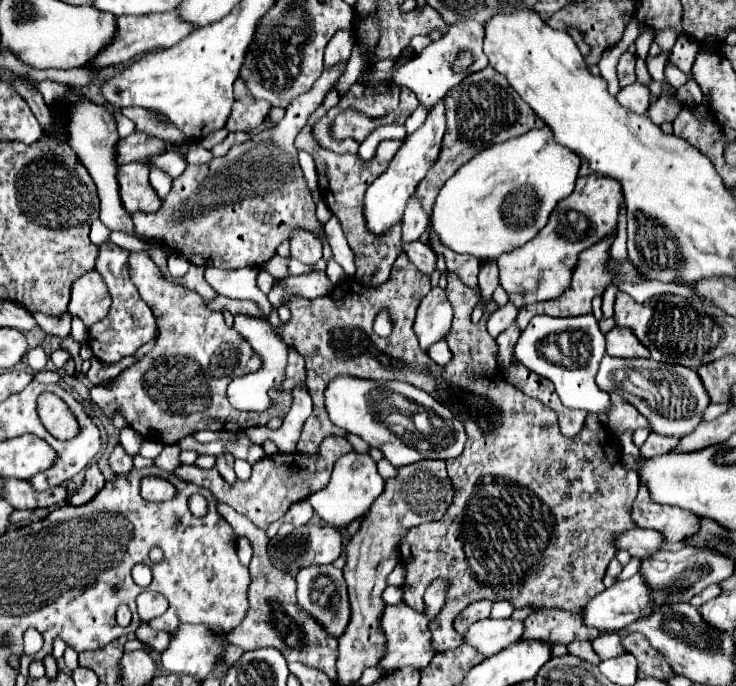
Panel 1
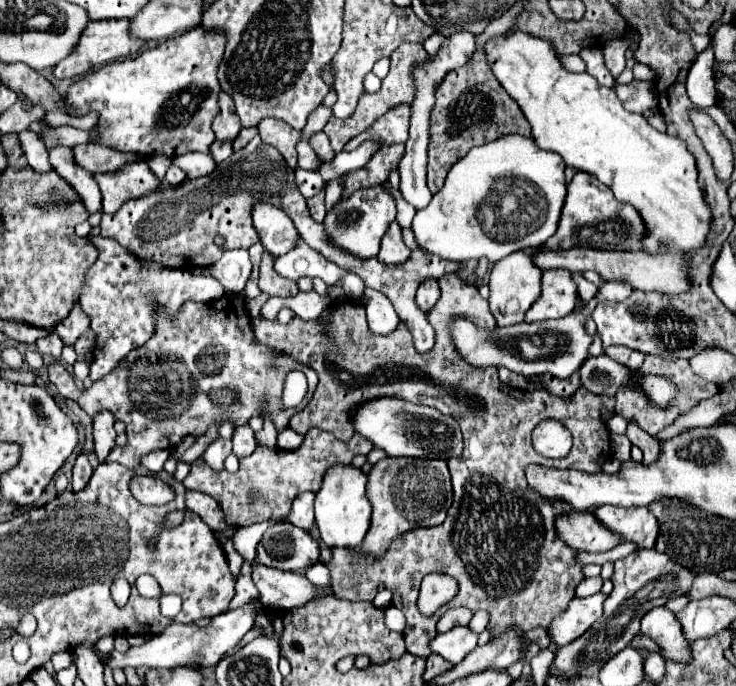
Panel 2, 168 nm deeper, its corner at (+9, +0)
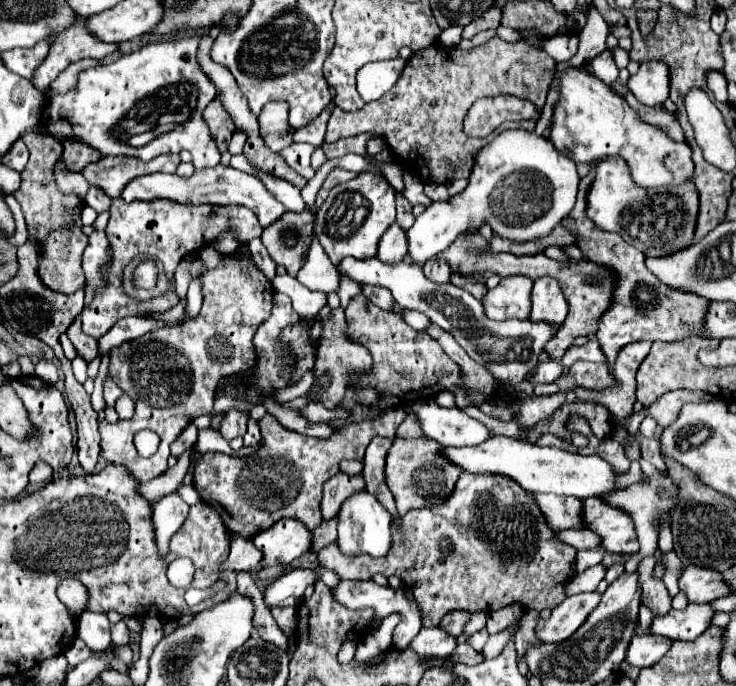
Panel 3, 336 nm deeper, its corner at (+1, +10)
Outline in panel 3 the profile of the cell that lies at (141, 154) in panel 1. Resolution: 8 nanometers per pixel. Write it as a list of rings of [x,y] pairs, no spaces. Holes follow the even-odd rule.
[[[66,141],[64,151],[62,151],[60,157],[62,157],[62,163],[66,165],[66,169],[70,169],[72,173],[78,173],[78,171],[84,169],[84,165],[98,161],[102,155],[96,149],[84,145],[84,143]]]

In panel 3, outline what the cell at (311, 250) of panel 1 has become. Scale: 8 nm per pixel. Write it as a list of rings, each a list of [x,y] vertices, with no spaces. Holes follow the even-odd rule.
[[[216,165],[212,169],[204,169],[204,171],[196,171],[192,177],[182,179],[178,175],[166,175],[166,173],[150,173],[150,175],[142,175],[136,177],[134,181],[130,181],[130,185],[126,185],[126,189],[122,189],[122,199],[128,201],[154,201],[154,199],[170,199],[182,205],[202,205],[202,203],[210,203],[210,205],[244,205],[248,209],[252,209],[260,221],[262,227],[268,227],[272,221],[280,219],[282,213],[286,213],[286,207],[276,201],[264,187],[264,183],[248,173],[242,173],[234,167],[224,167],[224,165]]]

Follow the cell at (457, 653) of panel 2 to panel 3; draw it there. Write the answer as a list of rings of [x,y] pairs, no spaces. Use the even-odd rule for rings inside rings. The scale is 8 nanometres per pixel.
[[[440,627],[422,629],[408,645],[408,649],[420,657],[440,657],[440,659],[452,655],[454,647],[456,647],[456,639],[444,633]]]

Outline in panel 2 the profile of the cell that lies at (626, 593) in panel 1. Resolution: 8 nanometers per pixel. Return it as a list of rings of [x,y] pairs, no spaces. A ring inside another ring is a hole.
[[[602,591],[590,595],[590,597],[576,597],[568,605],[568,609],[554,619],[554,623],[548,629],[548,635],[558,645],[568,645],[580,635],[584,635],[602,615],[604,615],[604,601],[608,595]]]

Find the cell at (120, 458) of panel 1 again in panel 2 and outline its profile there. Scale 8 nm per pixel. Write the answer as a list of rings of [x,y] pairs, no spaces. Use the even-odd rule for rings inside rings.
[[[102,411],[94,417],[94,453],[100,463],[106,461],[108,453],[116,447],[114,417],[108,411]]]

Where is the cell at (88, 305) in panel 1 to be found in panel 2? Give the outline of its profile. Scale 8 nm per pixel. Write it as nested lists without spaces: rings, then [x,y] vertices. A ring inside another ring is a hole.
[[[74,303],[70,315],[56,325],[56,333],[60,335],[64,345],[74,345],[74,341],[82,333],[86,333],[88,327],[90,327],[90,317],[86,317],[86,313],[82,311],[82,307],[78,307],[78,303]]]

